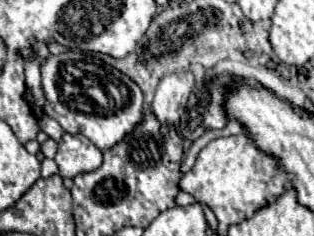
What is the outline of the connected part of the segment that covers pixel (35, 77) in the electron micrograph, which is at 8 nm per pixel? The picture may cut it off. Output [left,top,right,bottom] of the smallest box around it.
[25,43,49,107]

